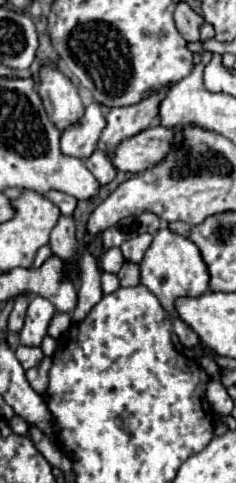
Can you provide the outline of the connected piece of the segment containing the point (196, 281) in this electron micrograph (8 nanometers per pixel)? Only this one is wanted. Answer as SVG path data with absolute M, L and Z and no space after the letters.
M162 227L154 235L154 241L152 241L150 249L144 255L144 261L140 263L140 283L146 285L160 299L162 307L174 317L174 331L176 331L180 343L186 349L198 349L200 347L198 335L188 325L184 325L180 319L176 319L174 299L182 297L182 295L198 297L198 295L208 291L208 287L210 287L210 273L208 273L208 267L206 267L206 263L202 259L200 249L188 237L178 235L178 233L170 231L168 227Z

